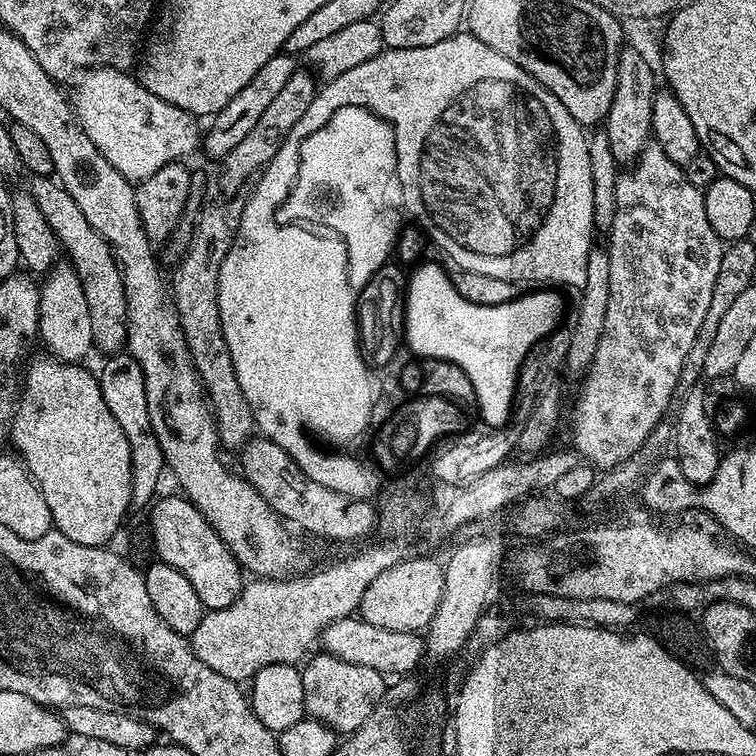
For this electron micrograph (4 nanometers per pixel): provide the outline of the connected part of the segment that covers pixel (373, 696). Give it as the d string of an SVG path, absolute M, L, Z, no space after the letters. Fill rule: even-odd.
M313 655L300 673L305 713L337 734L353 734L366 722L383 698L386 689L385 673L368 666L354 666L354 662L342 662L336 656L319 655Z

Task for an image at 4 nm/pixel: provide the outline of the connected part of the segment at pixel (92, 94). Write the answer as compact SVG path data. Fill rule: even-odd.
M90 68L79 73L80 81L76 89L70 92L70 103L74 119L80 129L98 146L100 153L118 170L133 182L150 178L154 170L160 170L167 164L183 161L192 151L199 149L202 144L202 128L199 128L197 117L150 94L143 84L139 83L135 75L127 76L127 71L118 68Z

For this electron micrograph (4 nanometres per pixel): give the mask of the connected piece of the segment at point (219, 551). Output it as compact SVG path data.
M161 495L150 508L150 511L152 510L152 548L156 551L155 559L159 563L165 564L167 568L178 570L178 574L182 574L186 578L186 582L190 582L194 594L198 594L198 598L204 603L205 609L222 610L226 606L230 606L230 602L234 602L240 597L242 587L242 579L240 580L241 565L237 564L235 556L220 541L220 537L209 527L204 516L196 507L183 495L175 495L164 497Z

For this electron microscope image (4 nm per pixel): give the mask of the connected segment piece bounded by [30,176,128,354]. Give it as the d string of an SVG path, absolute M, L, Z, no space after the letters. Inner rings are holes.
M38 176L31 182L33 184L30 185L30 191L38 202L38 210L42 210L59 247L68 251L67 259L82 282L82 294L86 294L86 310L90 310L93 345L97 349L101 348L105 354L119 353L128 342L128 303L124 273L120 270L120 261L117 260L115 251L92 229L90 222L82 218L82 214L76 209L74 198L70 198L59 180Z

